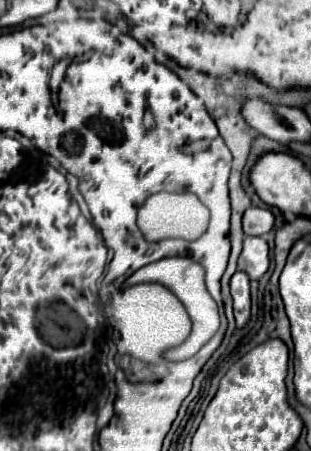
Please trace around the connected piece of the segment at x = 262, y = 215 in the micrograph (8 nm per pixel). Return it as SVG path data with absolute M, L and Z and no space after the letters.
M248 207L242 219L246 235L266 235L274 227L274 213L262 207Z

